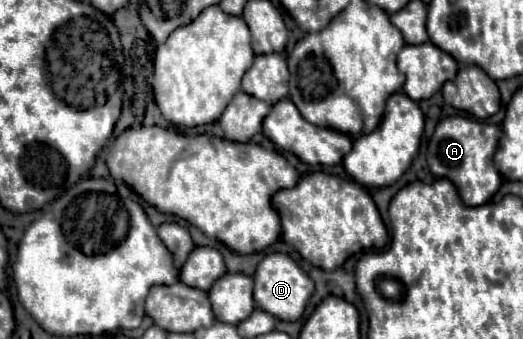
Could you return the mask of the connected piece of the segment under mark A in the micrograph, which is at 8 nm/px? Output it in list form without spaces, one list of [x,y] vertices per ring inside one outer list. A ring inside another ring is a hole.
[[[449,116],[437,124],[429,140],[427,146],[429,170],[437,178],[451,180],[457,186],[457,192],[465,206],[487,204],[487,200],[493,198],[493,194],[501,186],[501,176],[493,166],[493,154],[499,138],[501,138],[501,130],[493,124],[463,116]]]

